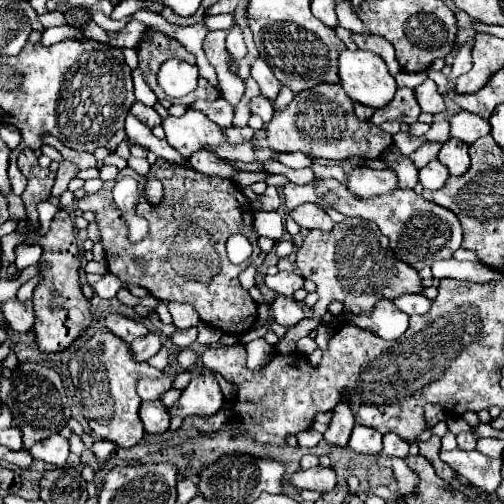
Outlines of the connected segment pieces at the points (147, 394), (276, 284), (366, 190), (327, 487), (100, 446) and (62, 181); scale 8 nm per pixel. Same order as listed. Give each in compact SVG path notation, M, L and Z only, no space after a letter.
M168 374L160 380L140 380L138 382L138 396L142 400L160 400L164 392L172 390L172 380Z
M292 270L292 272L280 272L276 276L266 276L266 286L282 296L292 296L298 288L304 286L304 278Z
M356 168L346 182L348 190L360 198L370 198L378 194L390 194L398 188L398 176L392 170L372 170Z
M322 466L310 470L298 470L292 474L290 484L300 490L314 490L326 494L332 492L336 486L336 472L332 468L322 468Z
M97 441L93 445L93 452L95 453L97 459L100 463L107 460L107 458L115 453L115 448L117 446L108 441Z
M63 159L59 163L58 171L56 172L55 182L52 188L52 194L56 198L60 198L66 190L68 190L68 185L70 181L76 177L78 174L78 167L68 160Z

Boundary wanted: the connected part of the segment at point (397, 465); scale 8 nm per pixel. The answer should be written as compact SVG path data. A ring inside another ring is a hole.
M392 457L392 468L398 484L398 493L403 497L413 493L419 484L418 476L402 458Z

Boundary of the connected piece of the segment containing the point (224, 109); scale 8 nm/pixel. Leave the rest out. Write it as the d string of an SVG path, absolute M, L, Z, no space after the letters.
M218 98L214 102L196 100L196 102L192 102L192 108L198 112L204 112L204 116L208 116L214 124L218 124L222 128L228 128L234 118L234 108L224 98Z

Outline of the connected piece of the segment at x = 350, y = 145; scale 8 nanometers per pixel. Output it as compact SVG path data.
M318 84L296 94L286 110L274 112L274 118L266 128L266 136L268 146L274 152L302 152L310 158L322 160L344 160L348 156L372 160L392 146L392 136L388 132L356 118L352 100L338 84Z

